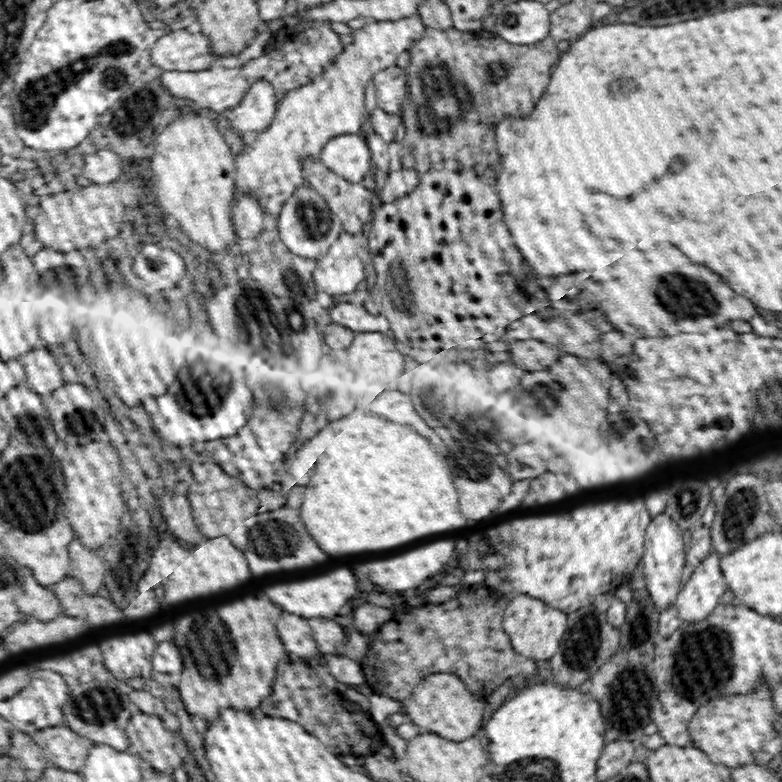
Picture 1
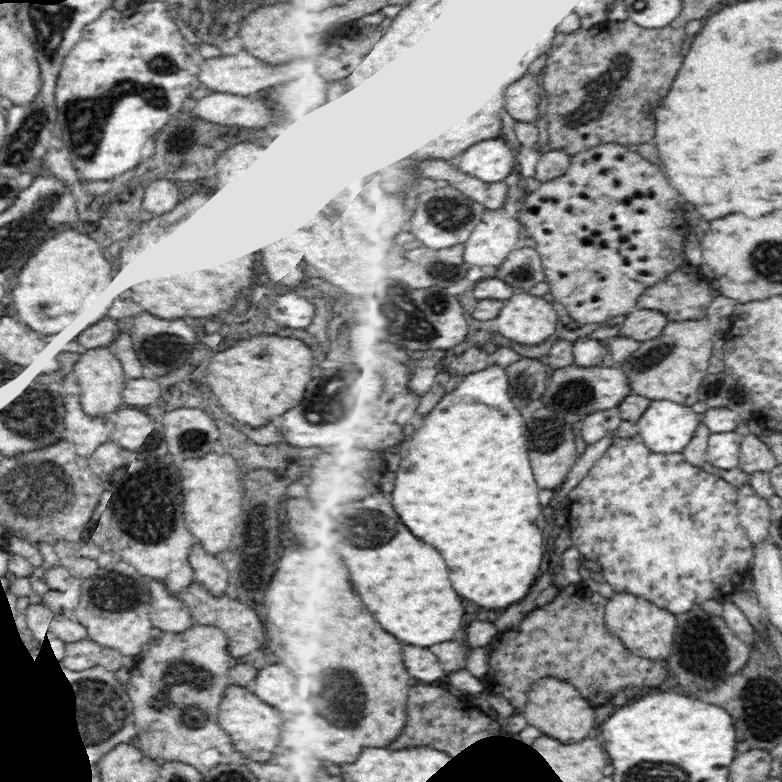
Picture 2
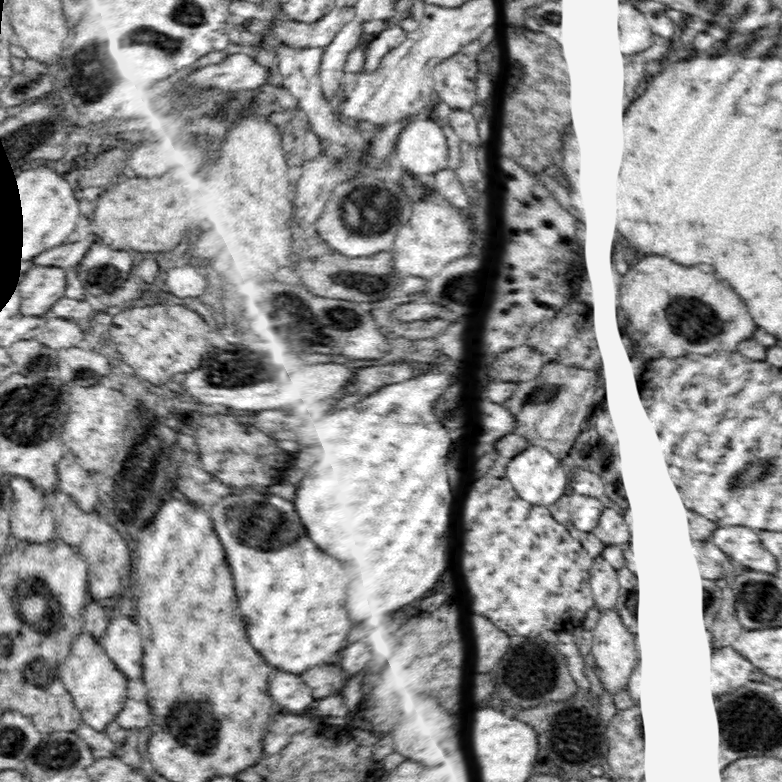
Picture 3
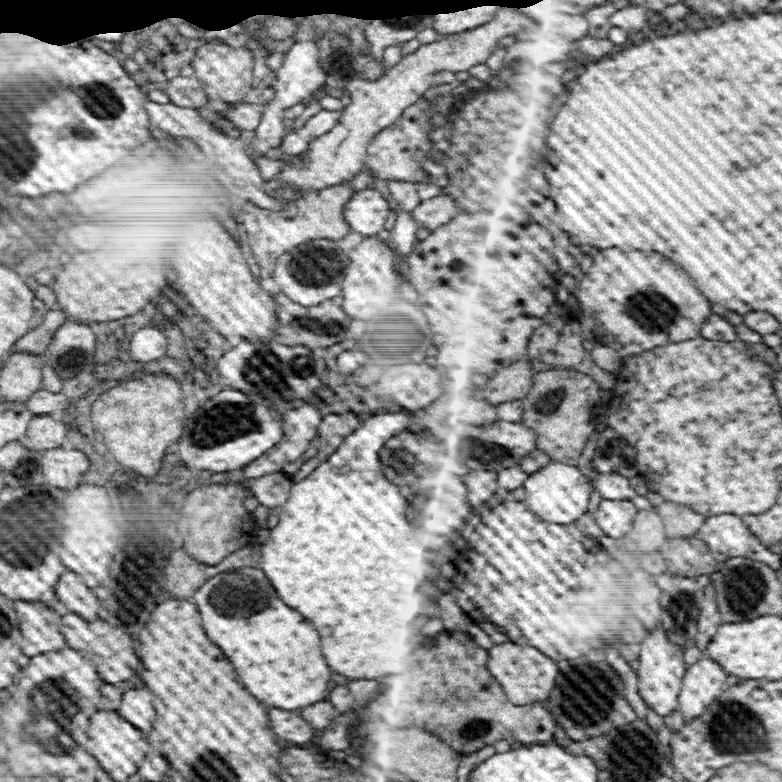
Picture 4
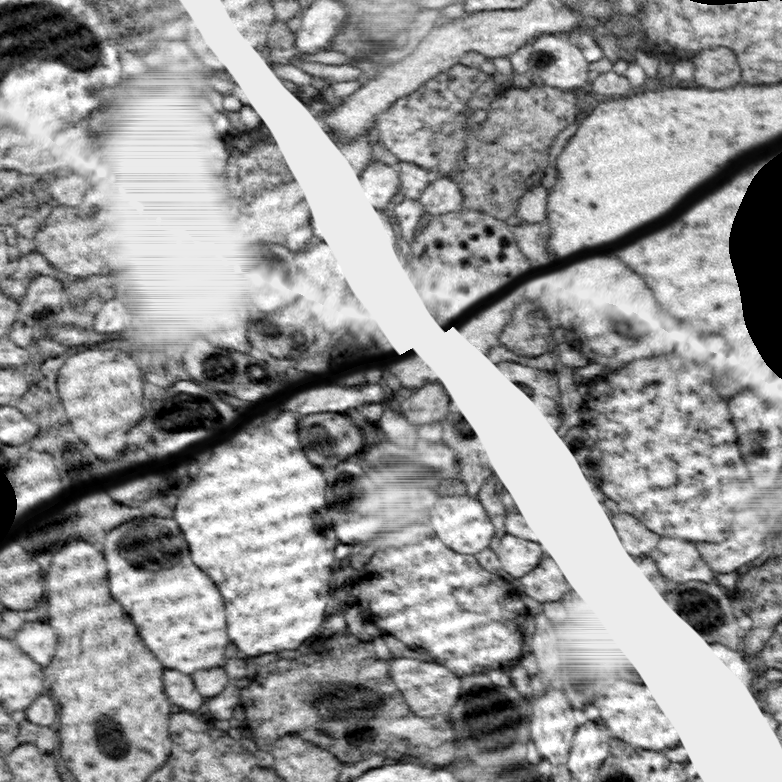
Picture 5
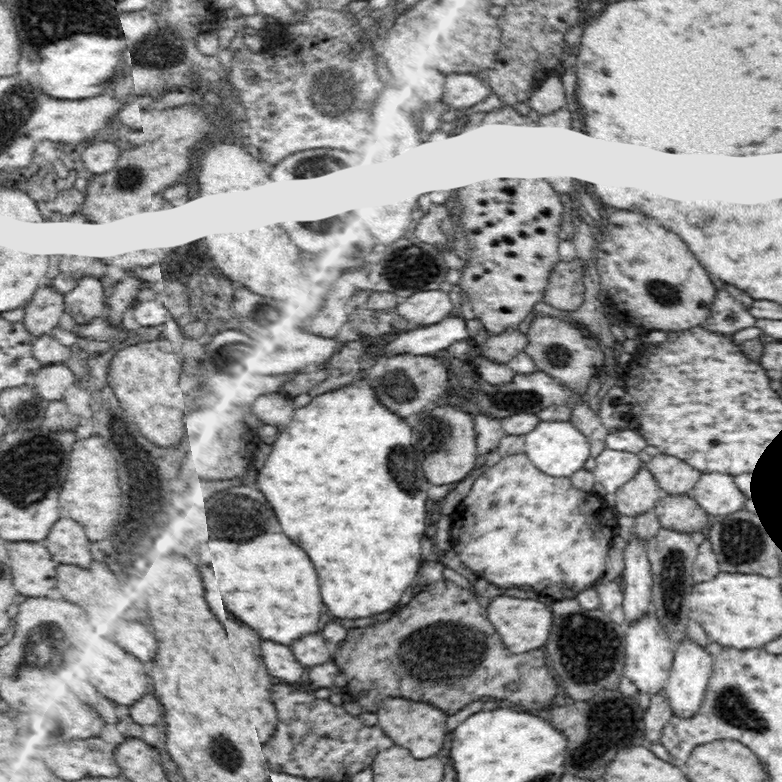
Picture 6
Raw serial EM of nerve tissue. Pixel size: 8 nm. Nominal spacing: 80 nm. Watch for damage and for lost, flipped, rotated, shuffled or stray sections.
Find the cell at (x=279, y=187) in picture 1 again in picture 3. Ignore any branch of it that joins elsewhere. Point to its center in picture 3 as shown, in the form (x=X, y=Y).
(x=404, y=80)

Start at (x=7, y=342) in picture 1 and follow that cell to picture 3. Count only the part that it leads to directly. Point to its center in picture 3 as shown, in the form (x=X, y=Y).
(x=43, y=288)

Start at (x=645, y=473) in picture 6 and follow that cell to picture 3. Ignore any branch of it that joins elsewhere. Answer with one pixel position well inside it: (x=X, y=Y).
(x=612, y=529)

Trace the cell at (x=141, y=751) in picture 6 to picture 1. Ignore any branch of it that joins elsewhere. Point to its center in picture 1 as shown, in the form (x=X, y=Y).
(x=160, y=748)

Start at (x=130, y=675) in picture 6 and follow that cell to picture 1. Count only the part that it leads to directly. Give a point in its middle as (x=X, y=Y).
(x=128, y=652)

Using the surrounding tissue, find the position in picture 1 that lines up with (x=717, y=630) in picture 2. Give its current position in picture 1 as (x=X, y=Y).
(x=602, y=622)

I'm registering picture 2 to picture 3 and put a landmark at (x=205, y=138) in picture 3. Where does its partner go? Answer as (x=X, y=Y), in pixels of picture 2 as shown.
(x=209, y=175)

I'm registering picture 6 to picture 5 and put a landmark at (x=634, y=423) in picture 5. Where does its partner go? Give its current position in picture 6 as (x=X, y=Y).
(x=674, y=380)

